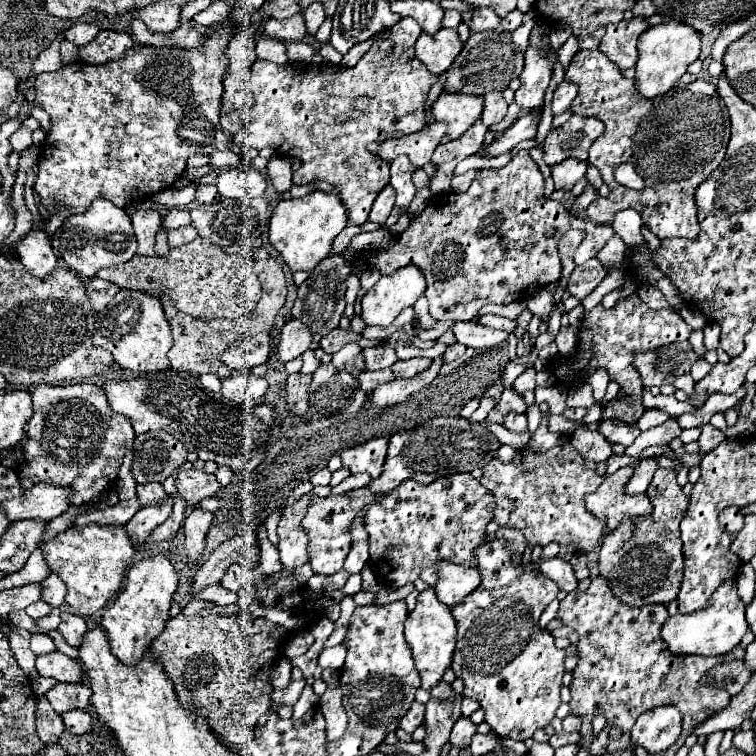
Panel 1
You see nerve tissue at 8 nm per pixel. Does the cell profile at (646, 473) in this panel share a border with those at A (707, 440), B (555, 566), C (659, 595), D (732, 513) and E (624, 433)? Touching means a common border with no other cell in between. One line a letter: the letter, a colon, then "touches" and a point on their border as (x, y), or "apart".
A: apart
B: apart
C: touches (650, 481)
D: apart
E: apart

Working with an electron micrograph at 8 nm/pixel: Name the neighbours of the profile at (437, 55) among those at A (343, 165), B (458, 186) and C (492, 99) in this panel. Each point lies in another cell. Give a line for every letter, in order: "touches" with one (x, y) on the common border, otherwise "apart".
A: touches (423, 64)
B: apart
C: apart

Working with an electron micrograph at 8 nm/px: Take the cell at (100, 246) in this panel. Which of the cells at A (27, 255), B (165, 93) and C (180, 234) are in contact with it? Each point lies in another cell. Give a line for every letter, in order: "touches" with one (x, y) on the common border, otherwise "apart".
A: touches (52, 247)
B: touches (94, 201)
C: apart

